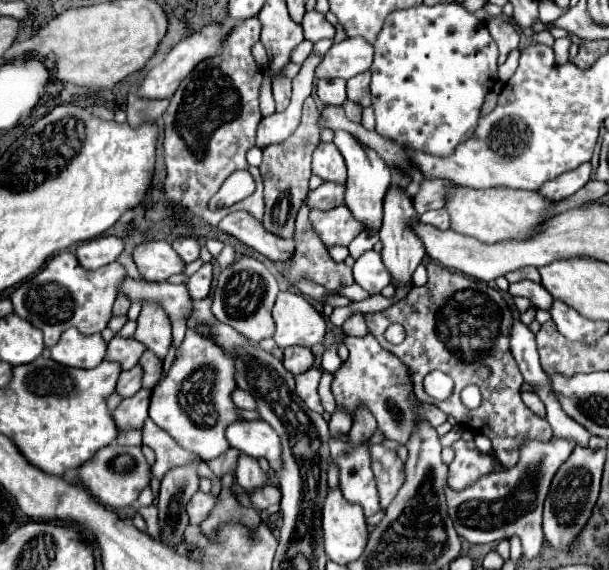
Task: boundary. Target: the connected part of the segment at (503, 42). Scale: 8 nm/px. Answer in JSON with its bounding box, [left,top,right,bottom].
[486,19,518,63]

